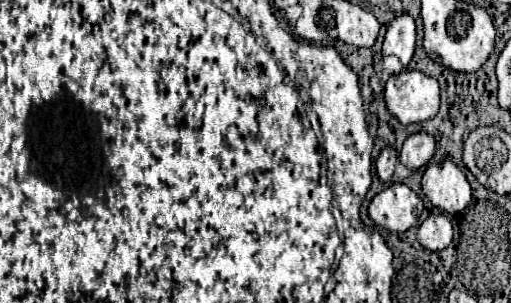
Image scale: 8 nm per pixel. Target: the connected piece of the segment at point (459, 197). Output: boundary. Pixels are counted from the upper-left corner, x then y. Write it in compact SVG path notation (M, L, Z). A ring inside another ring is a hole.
M432 163L422 175L422 193L430 203L446 213L458 213L468 207L472 189L466 175L452 163Z

